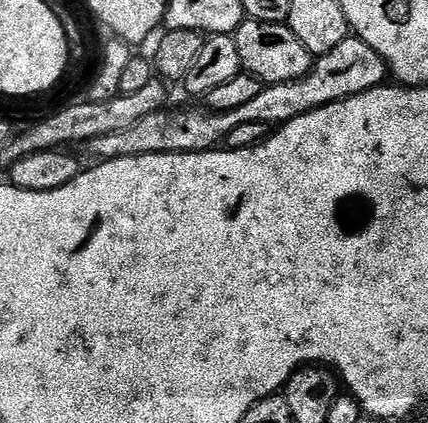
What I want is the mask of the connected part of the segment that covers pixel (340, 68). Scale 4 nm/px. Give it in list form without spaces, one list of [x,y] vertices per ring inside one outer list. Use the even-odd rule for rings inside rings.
[[[351,36],[336,44],[332,52],[317,55],[310,71],[302,78],[297,78],[275,86],[263,85],[262,91],[248,100],[248,104],[240,104],[240,108],[231,110],[170,110],[163,108],[152,112],[152,116],[144,116],[136,124],[124,128],[124,132],[112,132],[108,136],[96,136],[96,140],[88,143],[88,150],[95,154],[95,159],[127,158],[128,156],[144,156],[145,154],[195,154],[212,150],[223,145],[232,132],[240,124],[264,124],[268,128],[282,126],[296,116],[304,116],[321,106],[333,102],[343,102],[345,98],[356,96],[360,92],[368,92],[372,88],[383,85],[387,81],[386,61],[376,52],[376,48],[368,48],[364,40]]]

